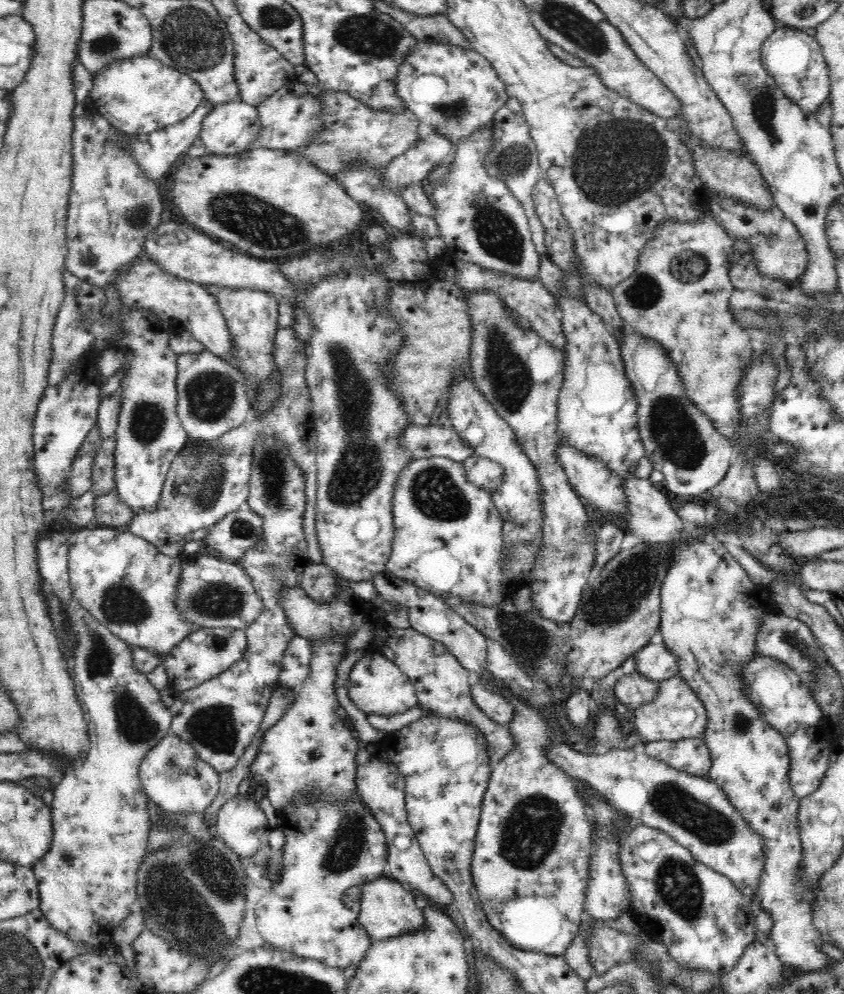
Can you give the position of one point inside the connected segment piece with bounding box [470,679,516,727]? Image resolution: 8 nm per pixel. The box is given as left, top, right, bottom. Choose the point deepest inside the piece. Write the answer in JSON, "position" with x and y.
{"position":[498,708]}

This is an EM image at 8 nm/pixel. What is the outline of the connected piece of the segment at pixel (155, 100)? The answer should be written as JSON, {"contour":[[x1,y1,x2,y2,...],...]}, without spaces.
{"contour":[[150,54,113,60,93,78,90,100,98,115,128,135,147,135,188,119,203,100,203,90,192,77,169,68]]}

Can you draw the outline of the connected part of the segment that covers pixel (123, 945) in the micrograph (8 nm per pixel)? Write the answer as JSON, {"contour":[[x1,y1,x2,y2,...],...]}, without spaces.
{"contour":[[140,911,131,912,130,916,116,928,114,932,113,941,121,956,126,960,126,966,136,974,136,961,134,960,133,942,143,931,143,914]]}

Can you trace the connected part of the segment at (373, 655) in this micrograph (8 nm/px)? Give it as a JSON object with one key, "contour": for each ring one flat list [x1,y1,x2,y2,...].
{"contour":[[365,651,358,662,353,664,346,686,352,702,366,714,394,716,417,706,419,701,417,690,404,671,378,652]]}

